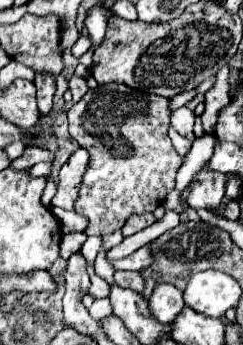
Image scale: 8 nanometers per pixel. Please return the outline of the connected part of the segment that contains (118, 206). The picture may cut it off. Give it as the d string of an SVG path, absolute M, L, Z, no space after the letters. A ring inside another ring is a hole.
M106 83L98 85L96 89L88 89L88 93L68 109L68 121L70 135L82 147L86 147L92 157L80 187L80 197L74 205L74 211L88 219L86 235L110 235L122 229L126 217L154 211L166 199L166 195L174 191L174 179L182 159L168 137L170 113L166 97L140 93L120 83Z

